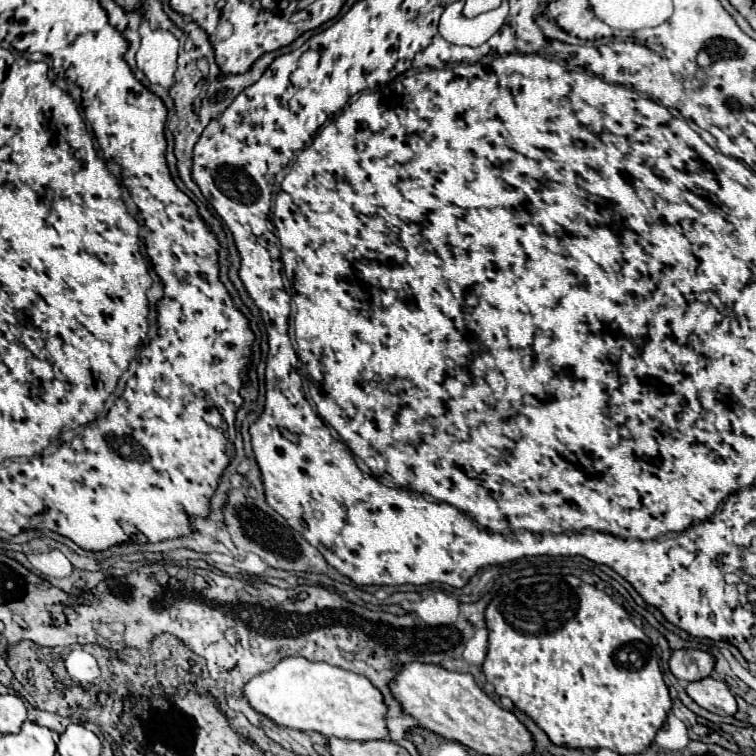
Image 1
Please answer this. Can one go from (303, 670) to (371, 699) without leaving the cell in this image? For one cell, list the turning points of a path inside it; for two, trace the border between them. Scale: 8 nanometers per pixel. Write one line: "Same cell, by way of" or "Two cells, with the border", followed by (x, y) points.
Same cell, by way of (335, 690)

